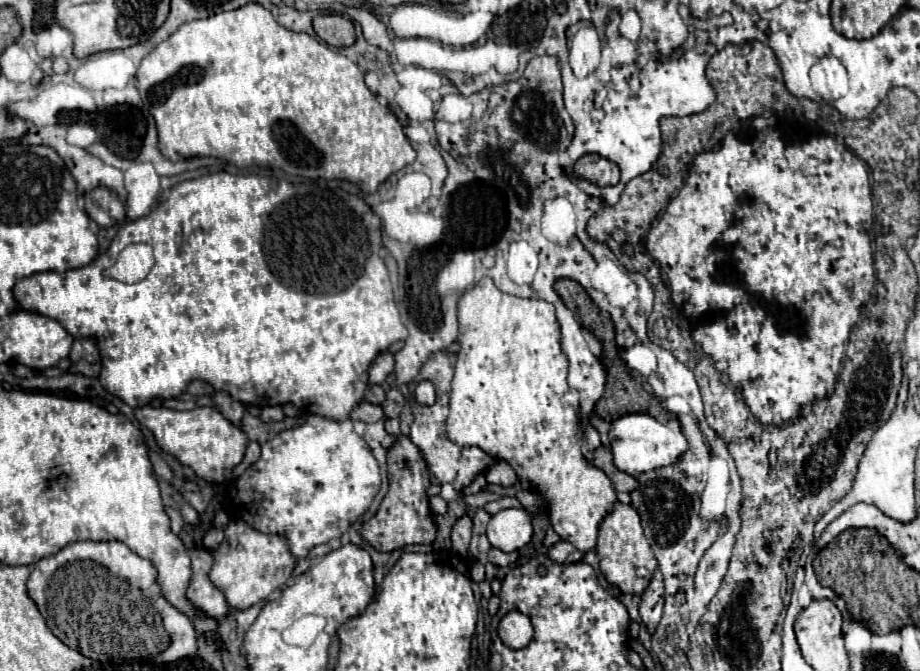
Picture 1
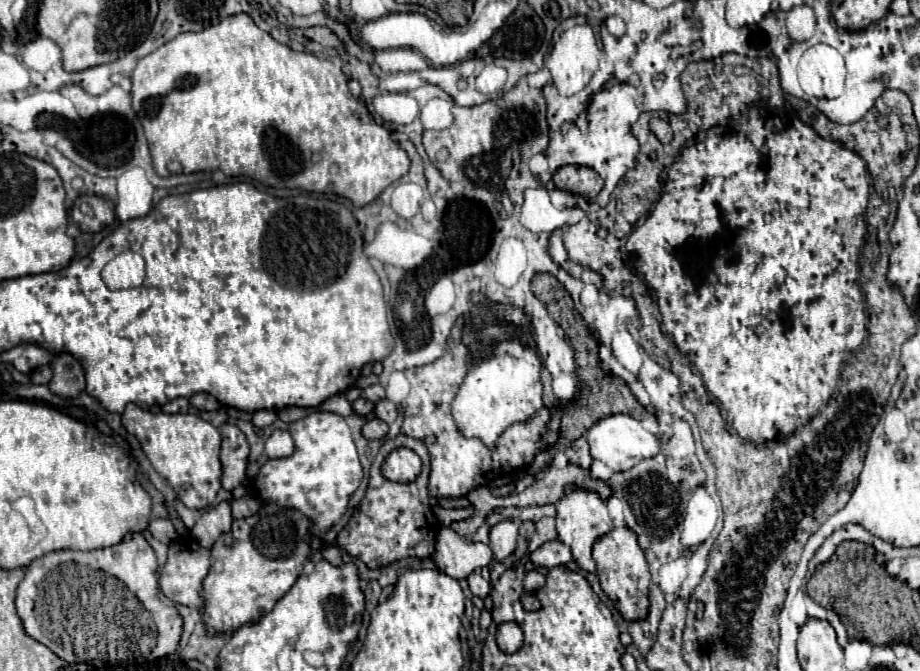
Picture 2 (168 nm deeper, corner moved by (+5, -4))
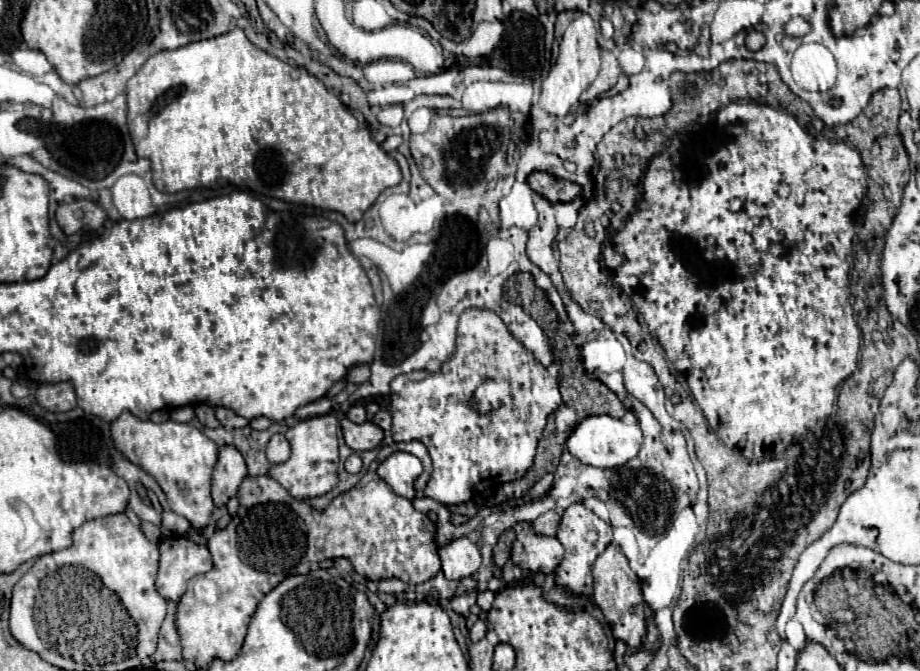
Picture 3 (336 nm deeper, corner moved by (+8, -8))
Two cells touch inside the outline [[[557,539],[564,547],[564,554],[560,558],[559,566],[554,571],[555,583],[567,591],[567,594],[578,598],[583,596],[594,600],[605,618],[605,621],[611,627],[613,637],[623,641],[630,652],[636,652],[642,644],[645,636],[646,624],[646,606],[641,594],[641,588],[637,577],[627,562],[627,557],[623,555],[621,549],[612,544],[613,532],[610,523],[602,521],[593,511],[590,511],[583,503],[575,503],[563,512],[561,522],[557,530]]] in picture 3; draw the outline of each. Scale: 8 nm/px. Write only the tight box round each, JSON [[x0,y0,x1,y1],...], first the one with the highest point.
[[554,503,613,600],[592,544,647,652]]

